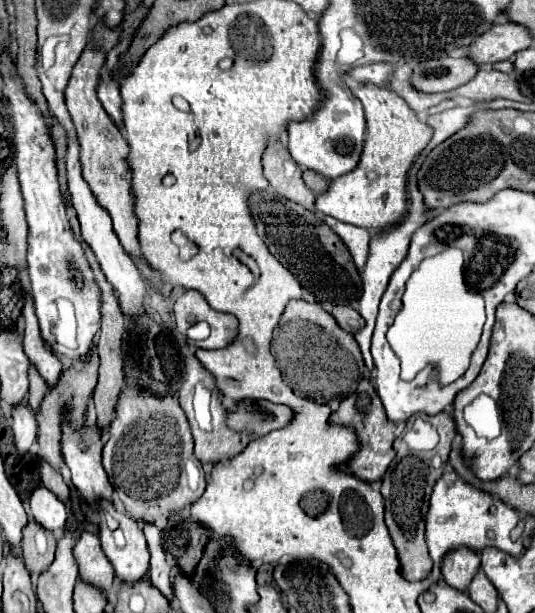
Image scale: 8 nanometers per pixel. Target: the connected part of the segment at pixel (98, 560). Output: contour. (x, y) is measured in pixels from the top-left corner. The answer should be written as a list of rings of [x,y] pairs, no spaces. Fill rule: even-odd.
[[[81,534],[73,552],[79,564],[79,578],[107,592],[113,584],[115,570],[111,568],[111,564],[107,564],[107,556],[103,556],[97,534]]]

